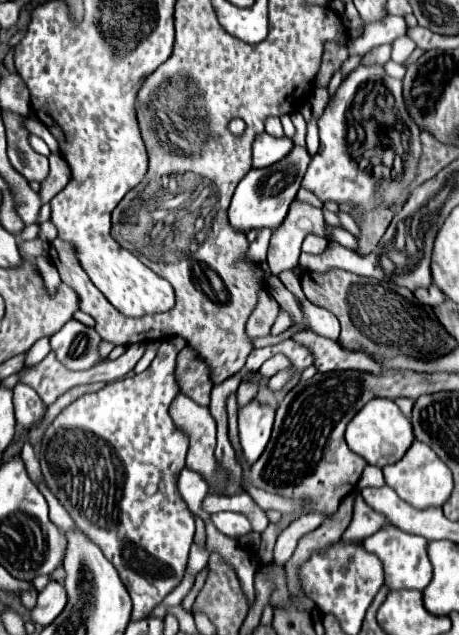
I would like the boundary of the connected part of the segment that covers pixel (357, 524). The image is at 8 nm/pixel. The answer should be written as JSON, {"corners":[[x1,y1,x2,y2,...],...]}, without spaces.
{"corners":[[355,491,355,511,353,511,353,519,349,523,349,527,345,529,341,541,351,543,351,541,361,541,369,535,373,535,381,525,387,525,389,521,381,515,375,513,373,509,369,509,361,497,359,491]]}

